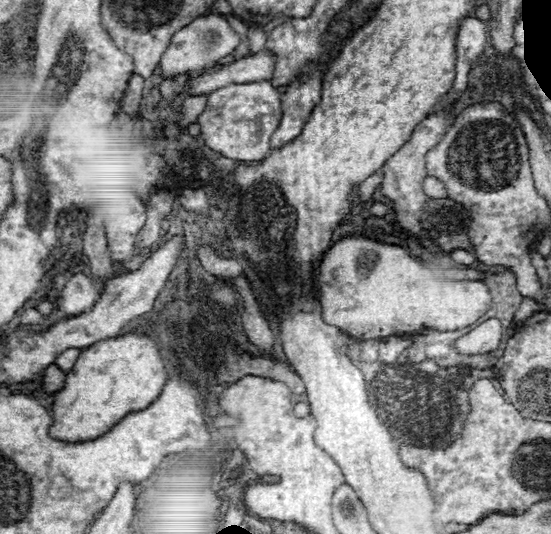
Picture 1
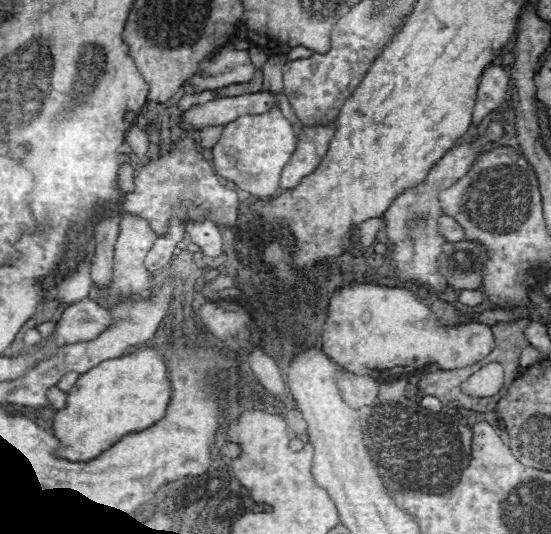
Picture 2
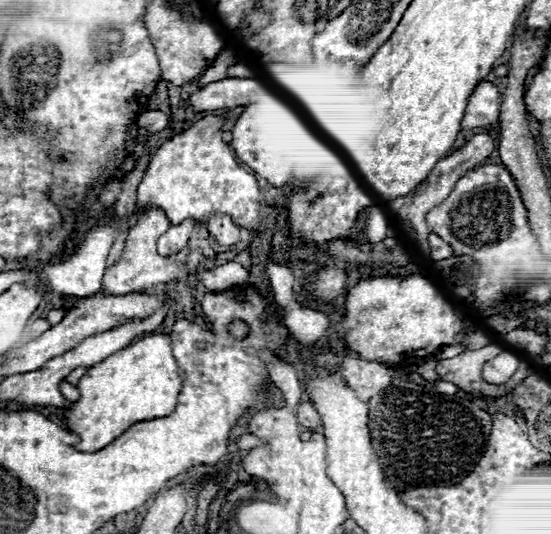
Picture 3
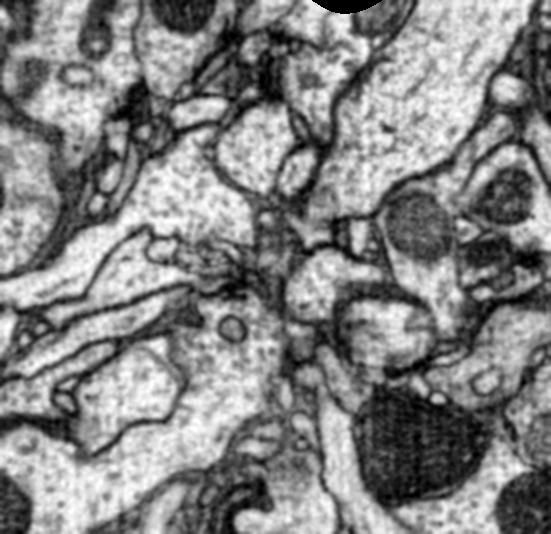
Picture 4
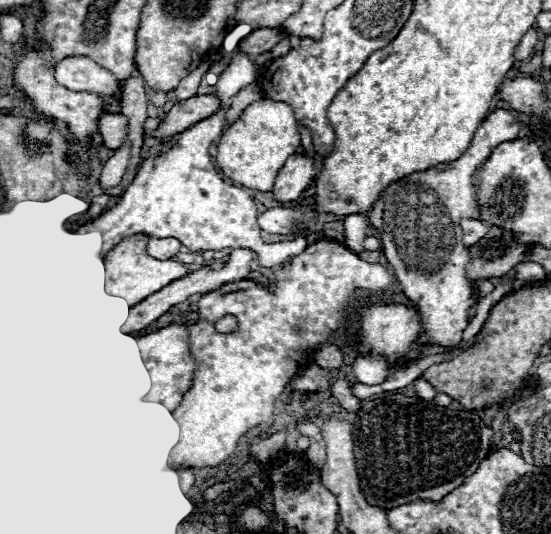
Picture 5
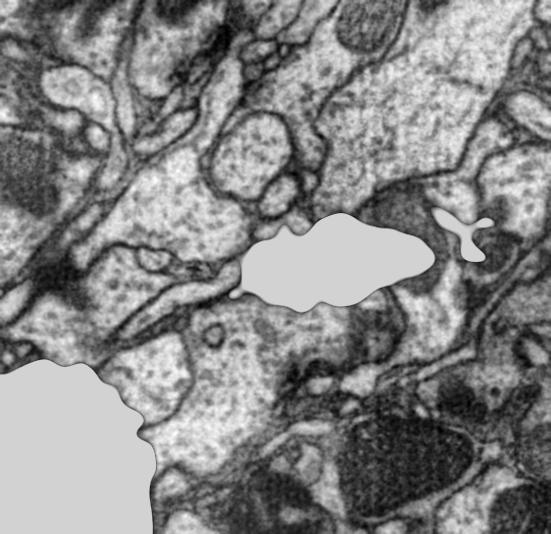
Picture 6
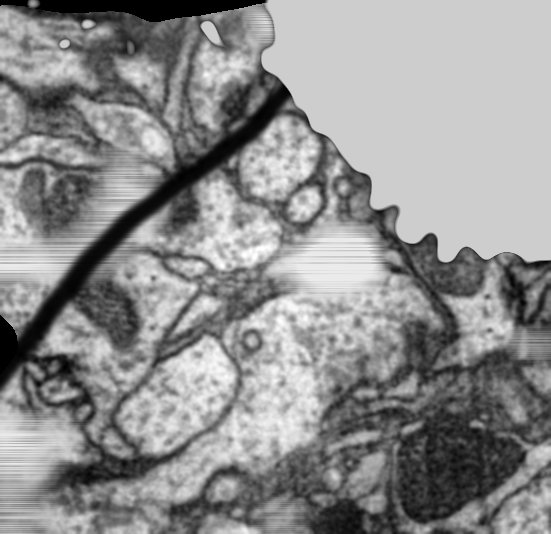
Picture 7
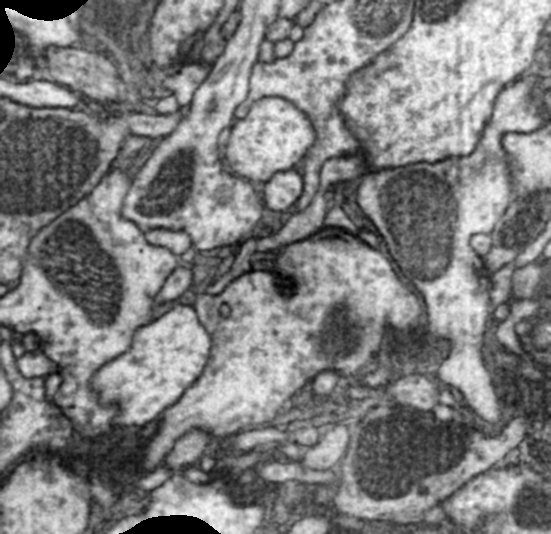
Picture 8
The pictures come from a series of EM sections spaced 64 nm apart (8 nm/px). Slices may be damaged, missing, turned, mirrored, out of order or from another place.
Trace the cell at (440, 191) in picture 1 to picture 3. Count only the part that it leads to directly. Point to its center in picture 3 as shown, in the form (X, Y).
(441, 251)

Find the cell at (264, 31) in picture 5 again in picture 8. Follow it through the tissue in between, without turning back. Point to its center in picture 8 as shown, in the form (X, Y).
(279, 30)

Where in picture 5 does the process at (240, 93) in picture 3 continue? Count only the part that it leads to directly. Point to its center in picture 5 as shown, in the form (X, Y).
(183, 115)

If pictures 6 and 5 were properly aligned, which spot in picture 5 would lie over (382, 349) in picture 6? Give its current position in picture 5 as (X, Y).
(392, 336)

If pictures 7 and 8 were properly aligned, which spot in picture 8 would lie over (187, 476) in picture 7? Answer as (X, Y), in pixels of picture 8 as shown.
(150, 448)

